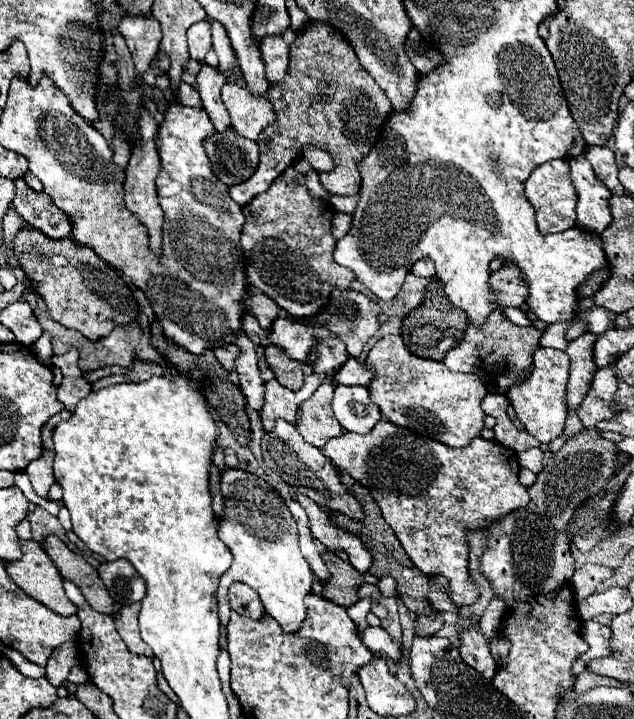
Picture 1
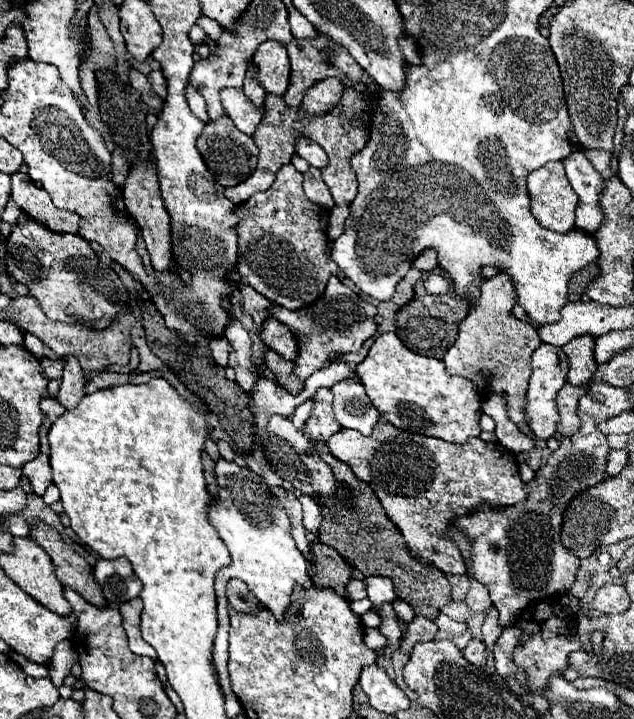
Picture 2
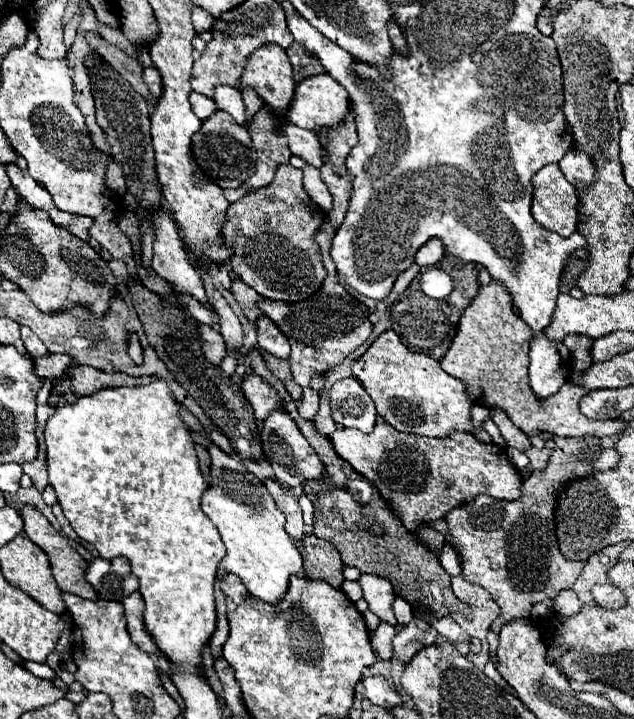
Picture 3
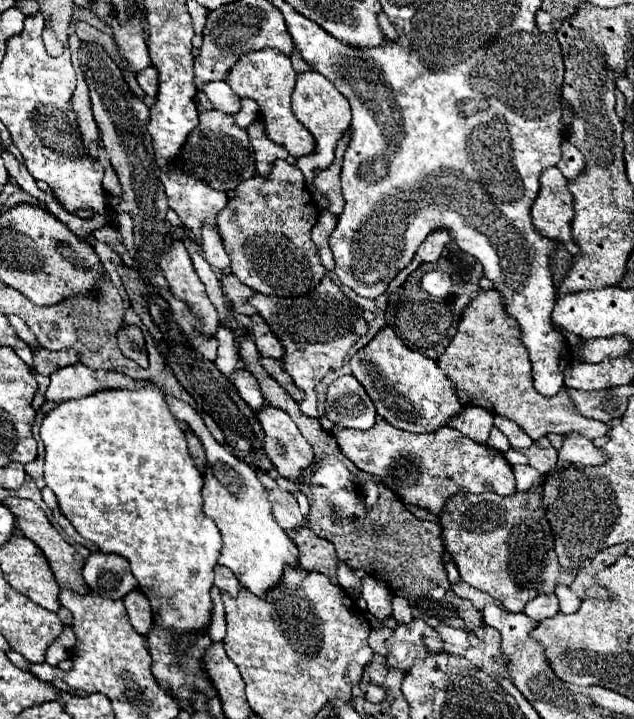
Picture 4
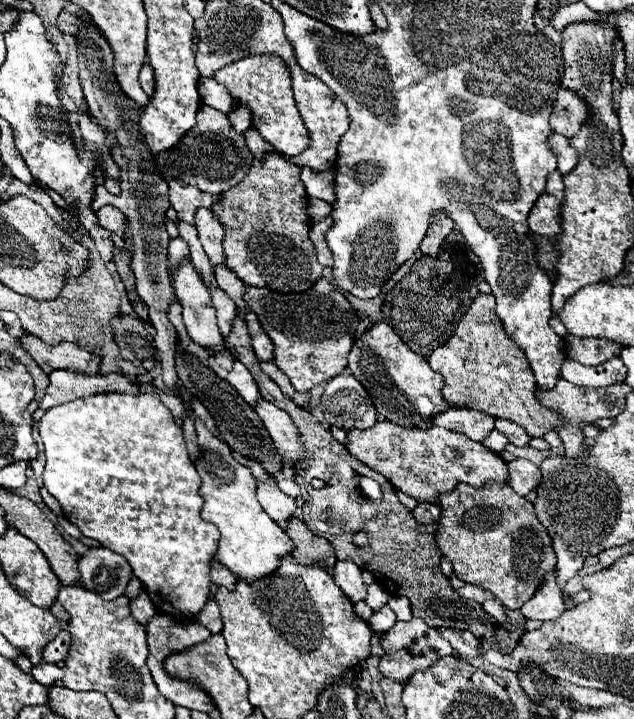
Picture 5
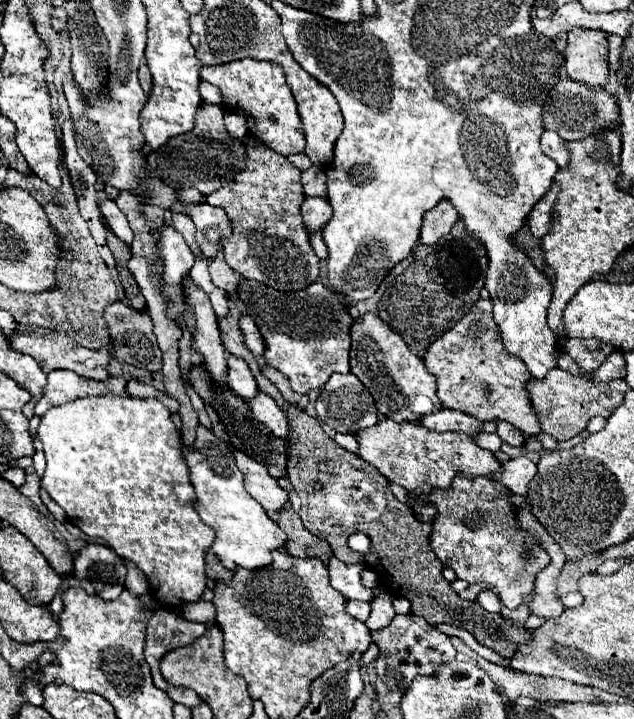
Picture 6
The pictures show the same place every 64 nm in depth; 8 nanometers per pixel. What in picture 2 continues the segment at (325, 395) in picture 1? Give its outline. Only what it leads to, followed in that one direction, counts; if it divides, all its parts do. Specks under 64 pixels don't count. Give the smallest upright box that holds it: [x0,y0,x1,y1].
[304,388,340,442]

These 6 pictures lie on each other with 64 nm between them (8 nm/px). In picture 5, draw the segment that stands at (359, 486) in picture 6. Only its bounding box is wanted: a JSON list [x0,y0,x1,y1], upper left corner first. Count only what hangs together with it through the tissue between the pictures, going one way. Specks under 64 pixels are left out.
[224,310,498,644]

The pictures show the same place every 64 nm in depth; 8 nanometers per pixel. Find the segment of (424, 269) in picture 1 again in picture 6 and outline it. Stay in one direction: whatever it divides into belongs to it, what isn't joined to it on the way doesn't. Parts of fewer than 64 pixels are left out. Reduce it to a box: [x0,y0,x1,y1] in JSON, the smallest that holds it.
[422,200,458,244]

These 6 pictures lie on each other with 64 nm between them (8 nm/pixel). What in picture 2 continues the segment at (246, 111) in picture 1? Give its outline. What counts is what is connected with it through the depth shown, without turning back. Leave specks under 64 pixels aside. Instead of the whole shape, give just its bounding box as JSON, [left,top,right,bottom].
[220,88,264,136]

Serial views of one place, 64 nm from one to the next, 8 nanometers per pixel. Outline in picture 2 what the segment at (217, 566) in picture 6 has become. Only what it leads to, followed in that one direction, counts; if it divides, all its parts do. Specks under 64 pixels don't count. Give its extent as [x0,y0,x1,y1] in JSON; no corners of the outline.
[226,578,260,612]

